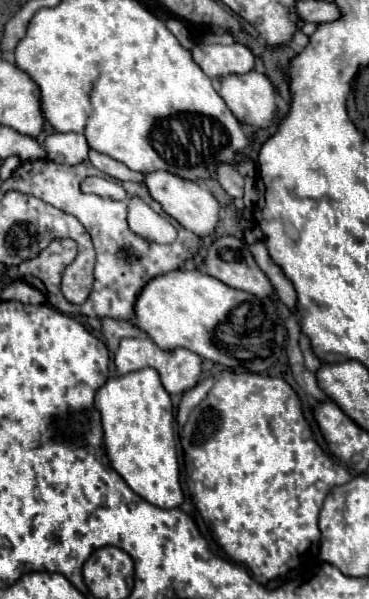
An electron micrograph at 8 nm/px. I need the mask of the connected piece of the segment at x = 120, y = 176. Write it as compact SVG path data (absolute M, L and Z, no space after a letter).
M95 150L89 152L89 162L91 162L95 168L103 170L105 174L109 174L109 176L113 176L113 178L117 178L117 180L143 182L143 178L145 178L141 172L135 172L135 170L127 168L123 162L117 162L117 160L113 160L111 156L101 154L101 152L95 152Z

